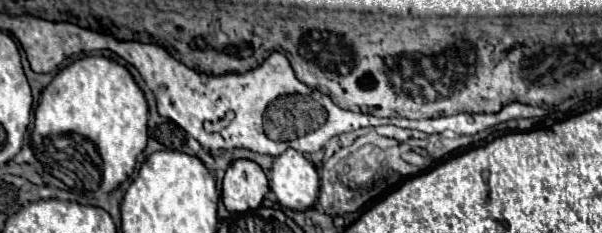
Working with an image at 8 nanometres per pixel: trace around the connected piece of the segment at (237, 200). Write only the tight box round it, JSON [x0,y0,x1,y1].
[221,161,269,213]

